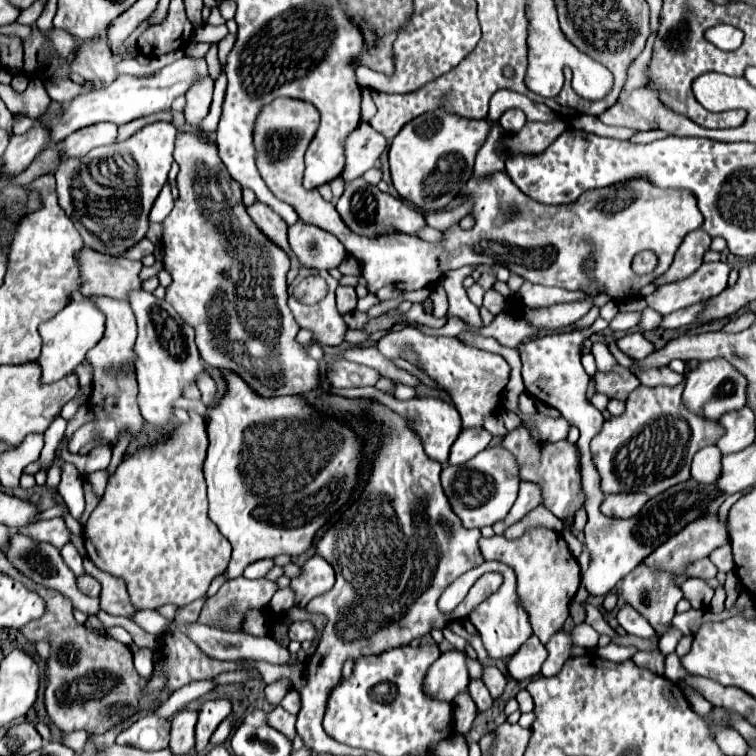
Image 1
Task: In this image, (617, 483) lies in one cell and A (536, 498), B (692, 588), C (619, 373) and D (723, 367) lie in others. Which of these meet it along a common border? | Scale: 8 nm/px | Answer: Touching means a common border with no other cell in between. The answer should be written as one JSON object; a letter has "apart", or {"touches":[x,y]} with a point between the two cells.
{"A":"apart","B":"apart","C":{"touches":[632,392]},"D":{"touches":[691,411]}}

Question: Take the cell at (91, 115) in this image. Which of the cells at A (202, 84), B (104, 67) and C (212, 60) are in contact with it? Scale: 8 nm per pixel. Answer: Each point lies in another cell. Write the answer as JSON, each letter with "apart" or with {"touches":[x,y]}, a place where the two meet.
{"A":{"touches":[194,82]},"B":{"touches":[105,86]},"C":{"touches":[207,66]}}

